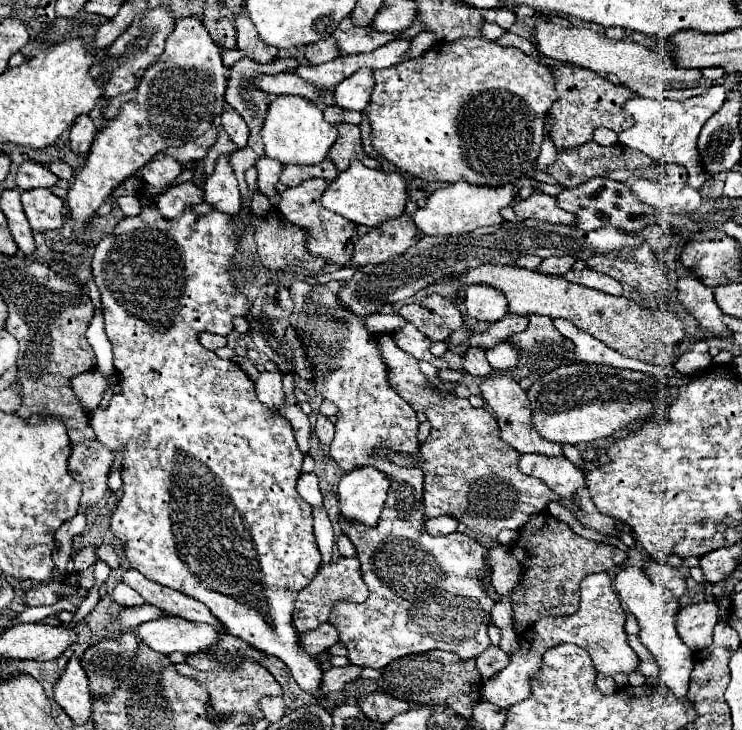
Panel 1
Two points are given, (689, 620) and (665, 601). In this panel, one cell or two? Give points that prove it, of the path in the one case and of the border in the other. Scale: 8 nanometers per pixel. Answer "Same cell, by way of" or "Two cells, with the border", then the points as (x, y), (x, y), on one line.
Two cells, with the border (682, 607), (680, 609), (679, 615), (677, 616), (677, 630), (679, 636), (681, 637), (681, 640), (687, 646), (689, 646), (689, 648), (694, 653)

